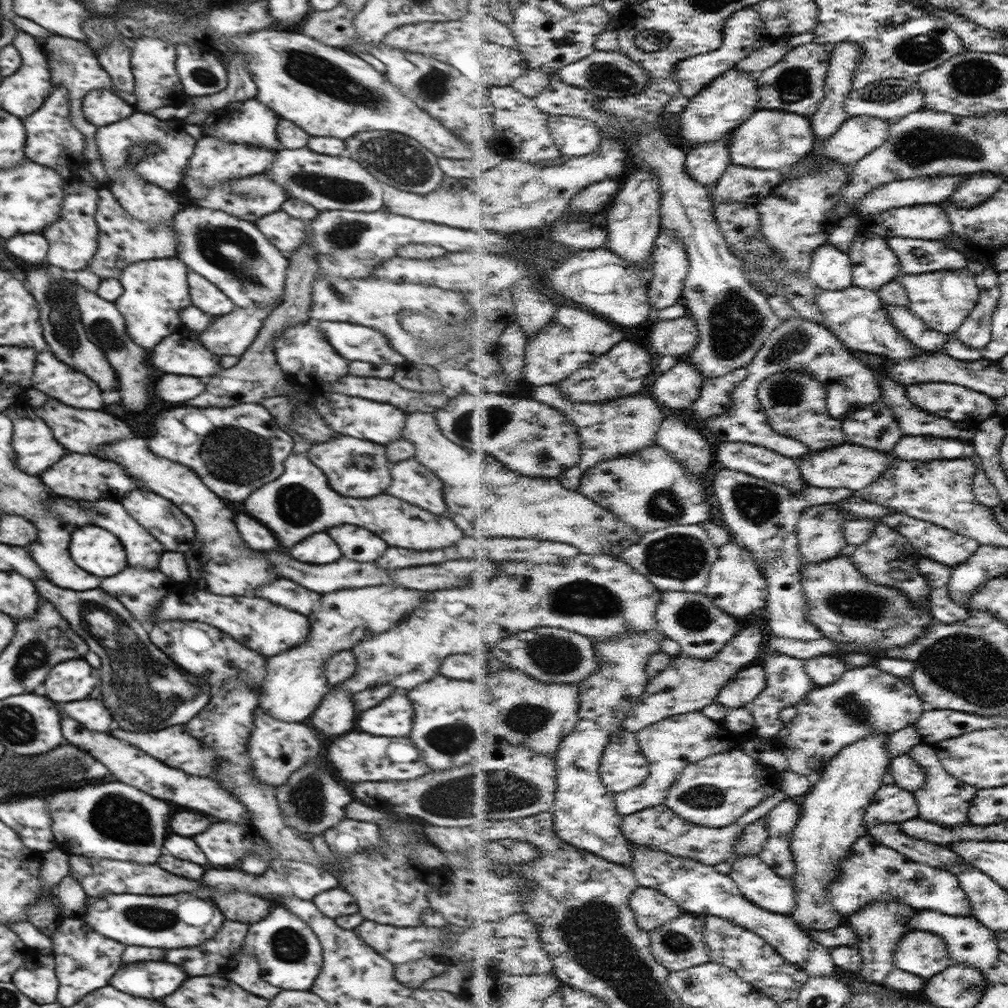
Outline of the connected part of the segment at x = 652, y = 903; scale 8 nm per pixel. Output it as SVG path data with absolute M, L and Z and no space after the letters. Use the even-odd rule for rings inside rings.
M638 887L632 903L641 927L651 933L686 914L678 902L655 888Z

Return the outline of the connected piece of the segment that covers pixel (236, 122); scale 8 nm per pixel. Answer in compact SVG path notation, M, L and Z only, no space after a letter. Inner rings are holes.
M248 98L242 102L230 102L224 108L209 113L202 123L202 136L213 136L220 141L261 146L268 150L278 150L277 126L280 117L257 98Z

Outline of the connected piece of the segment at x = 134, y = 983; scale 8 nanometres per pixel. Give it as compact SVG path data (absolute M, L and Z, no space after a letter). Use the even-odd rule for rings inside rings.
M136 962L118 970L112 976L110 986L140 998L164 998L178 990L186 978L186 972L176 964Z

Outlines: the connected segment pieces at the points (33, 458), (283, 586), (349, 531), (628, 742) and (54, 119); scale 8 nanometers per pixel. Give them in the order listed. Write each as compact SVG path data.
M18 403L10 406L4 412L5 416L12 422L12 448L15 452L17 468L32 476L39 475L42 471L49 469L55 462L58 462L66 450L54 438L52 431L41 416L35 413L35 409L25 403Z
M274 580L266 586L260 586L258 590L252 592L254 596L260 596L260 598L266 598L274 604L280 604L280 606L286 606L288 610L294 610L294 612L300 612L304 616L310 614L310 610L314 610L320 602L320 594L314 594L310 590L306 590L304 586L298 586L290 580Z
M350 524L334 526L328 530L328 534L340 546L342 556L348 556L350 560L356 560L356 562L378 560L388 548L386 542L376 534L372 534L370 530L350 526Z
M626 728L611 738L601 766L605 785L616 794L644 785L651 775L651 762L645 756L636 733Z
M53 86L50 96L41 103L41 107L21 119L26 129L24 153L27 159L53 169L55 166L84 162L85 140L83 134L72 126L69 114L69 91L63 86Z

